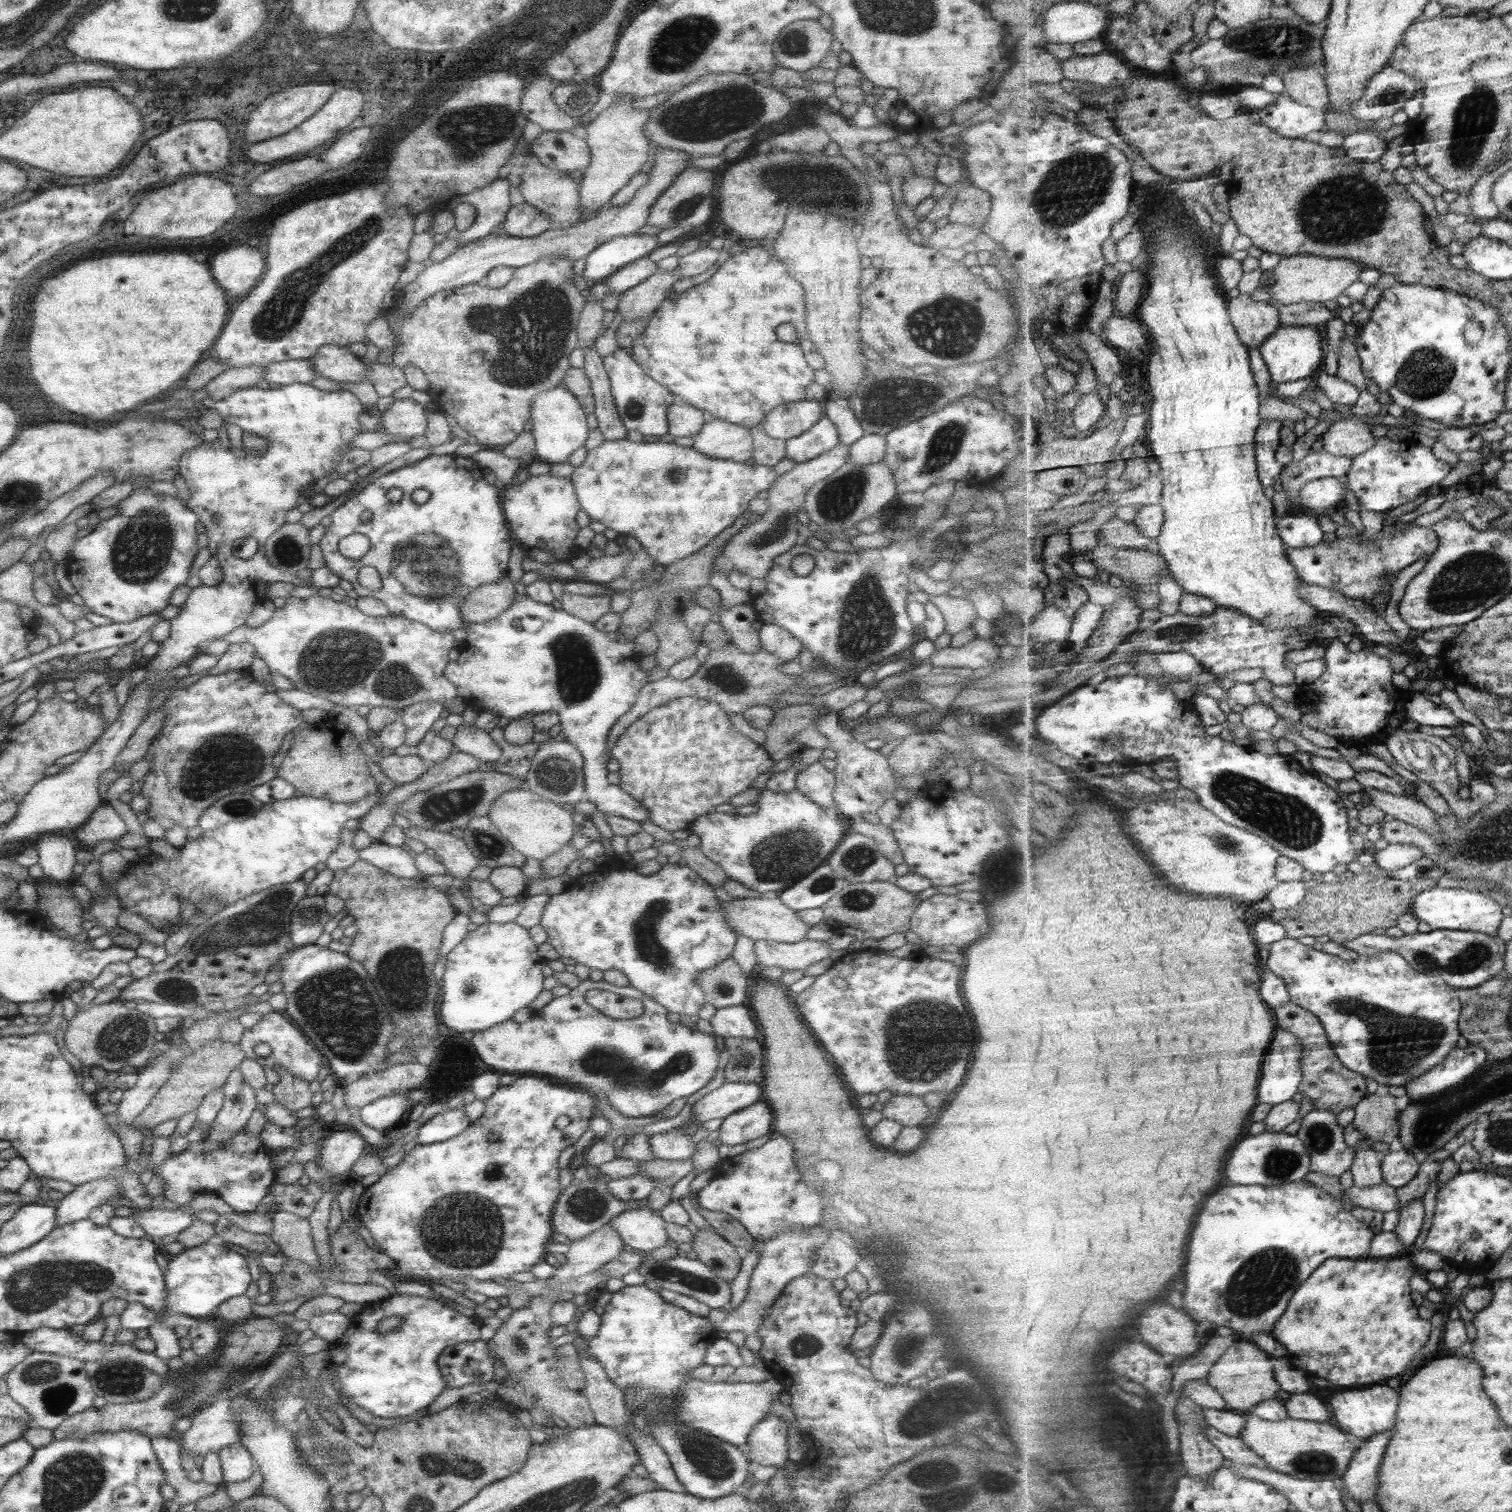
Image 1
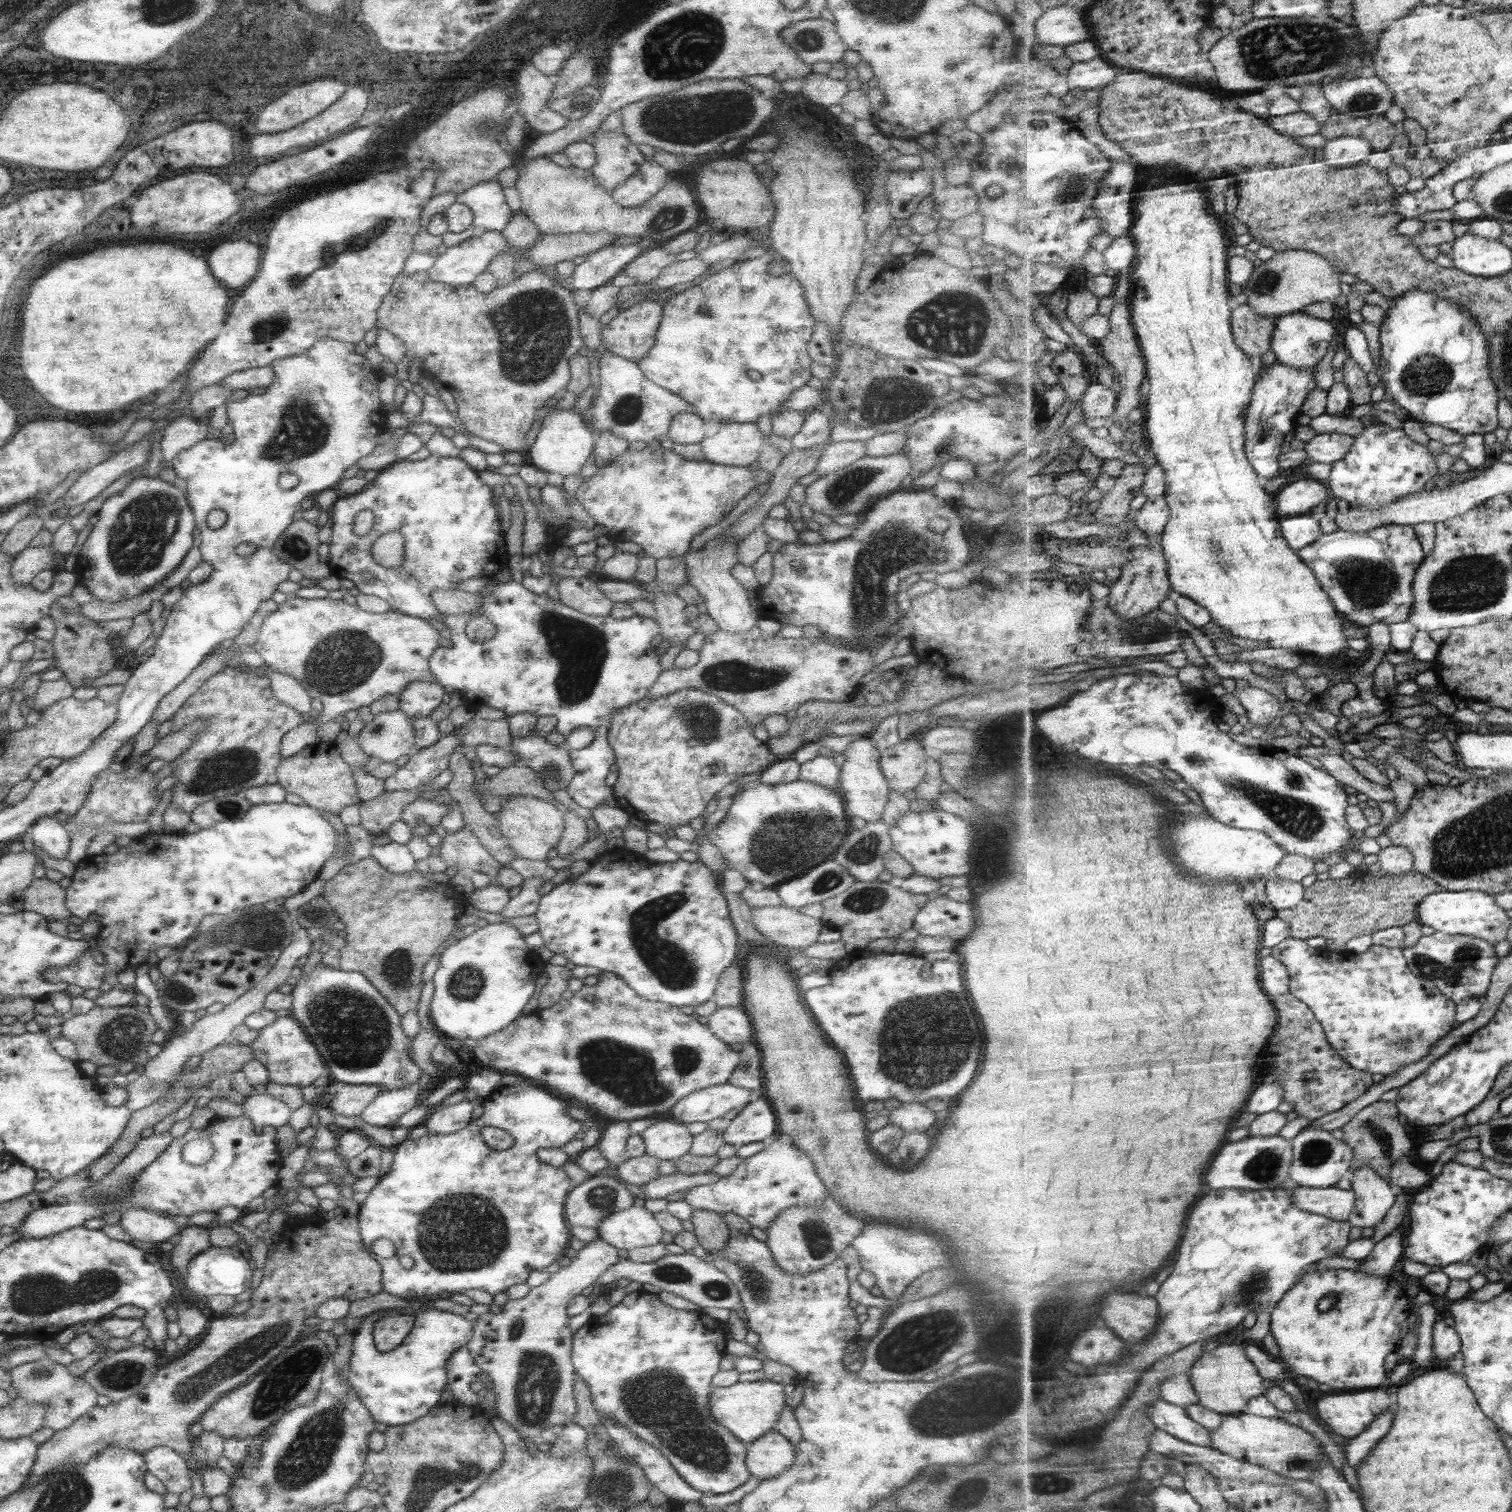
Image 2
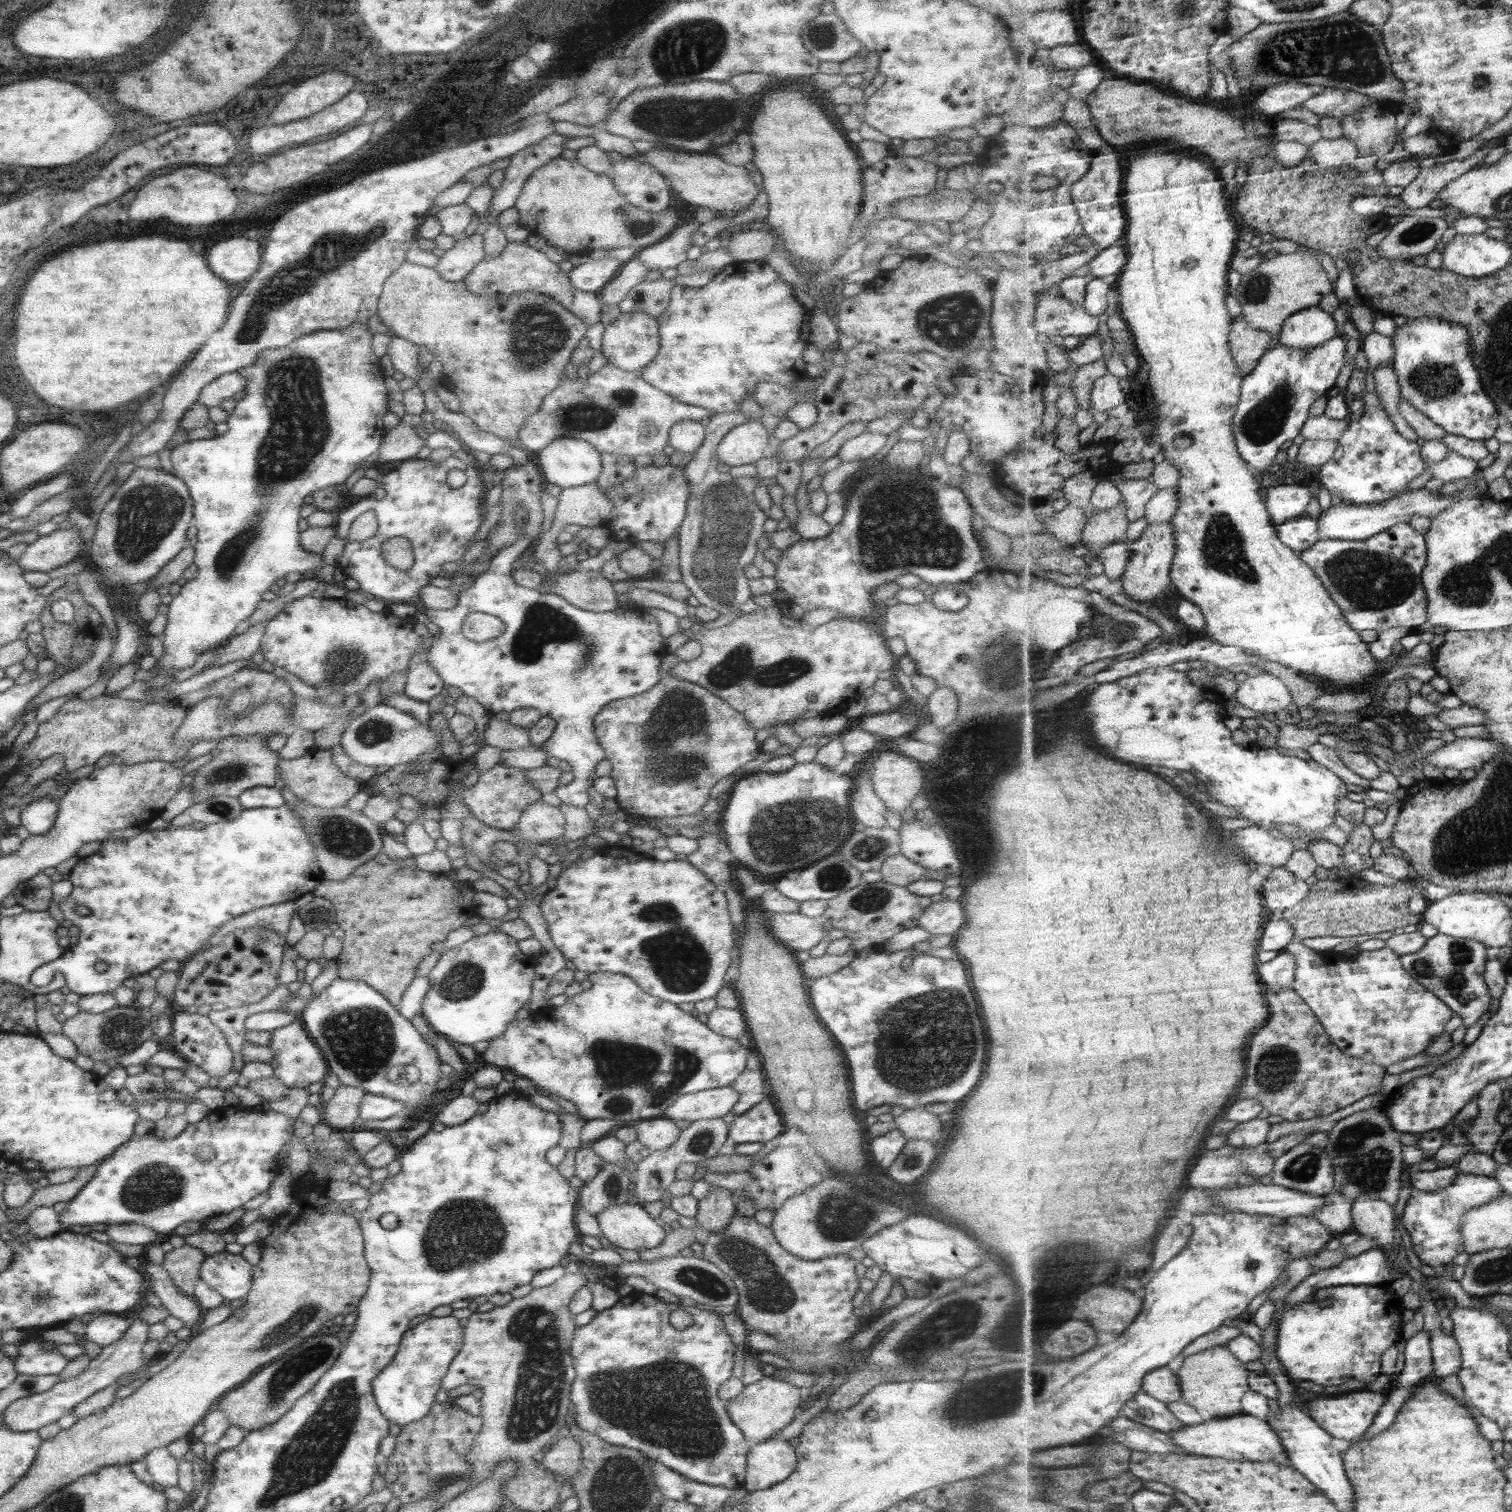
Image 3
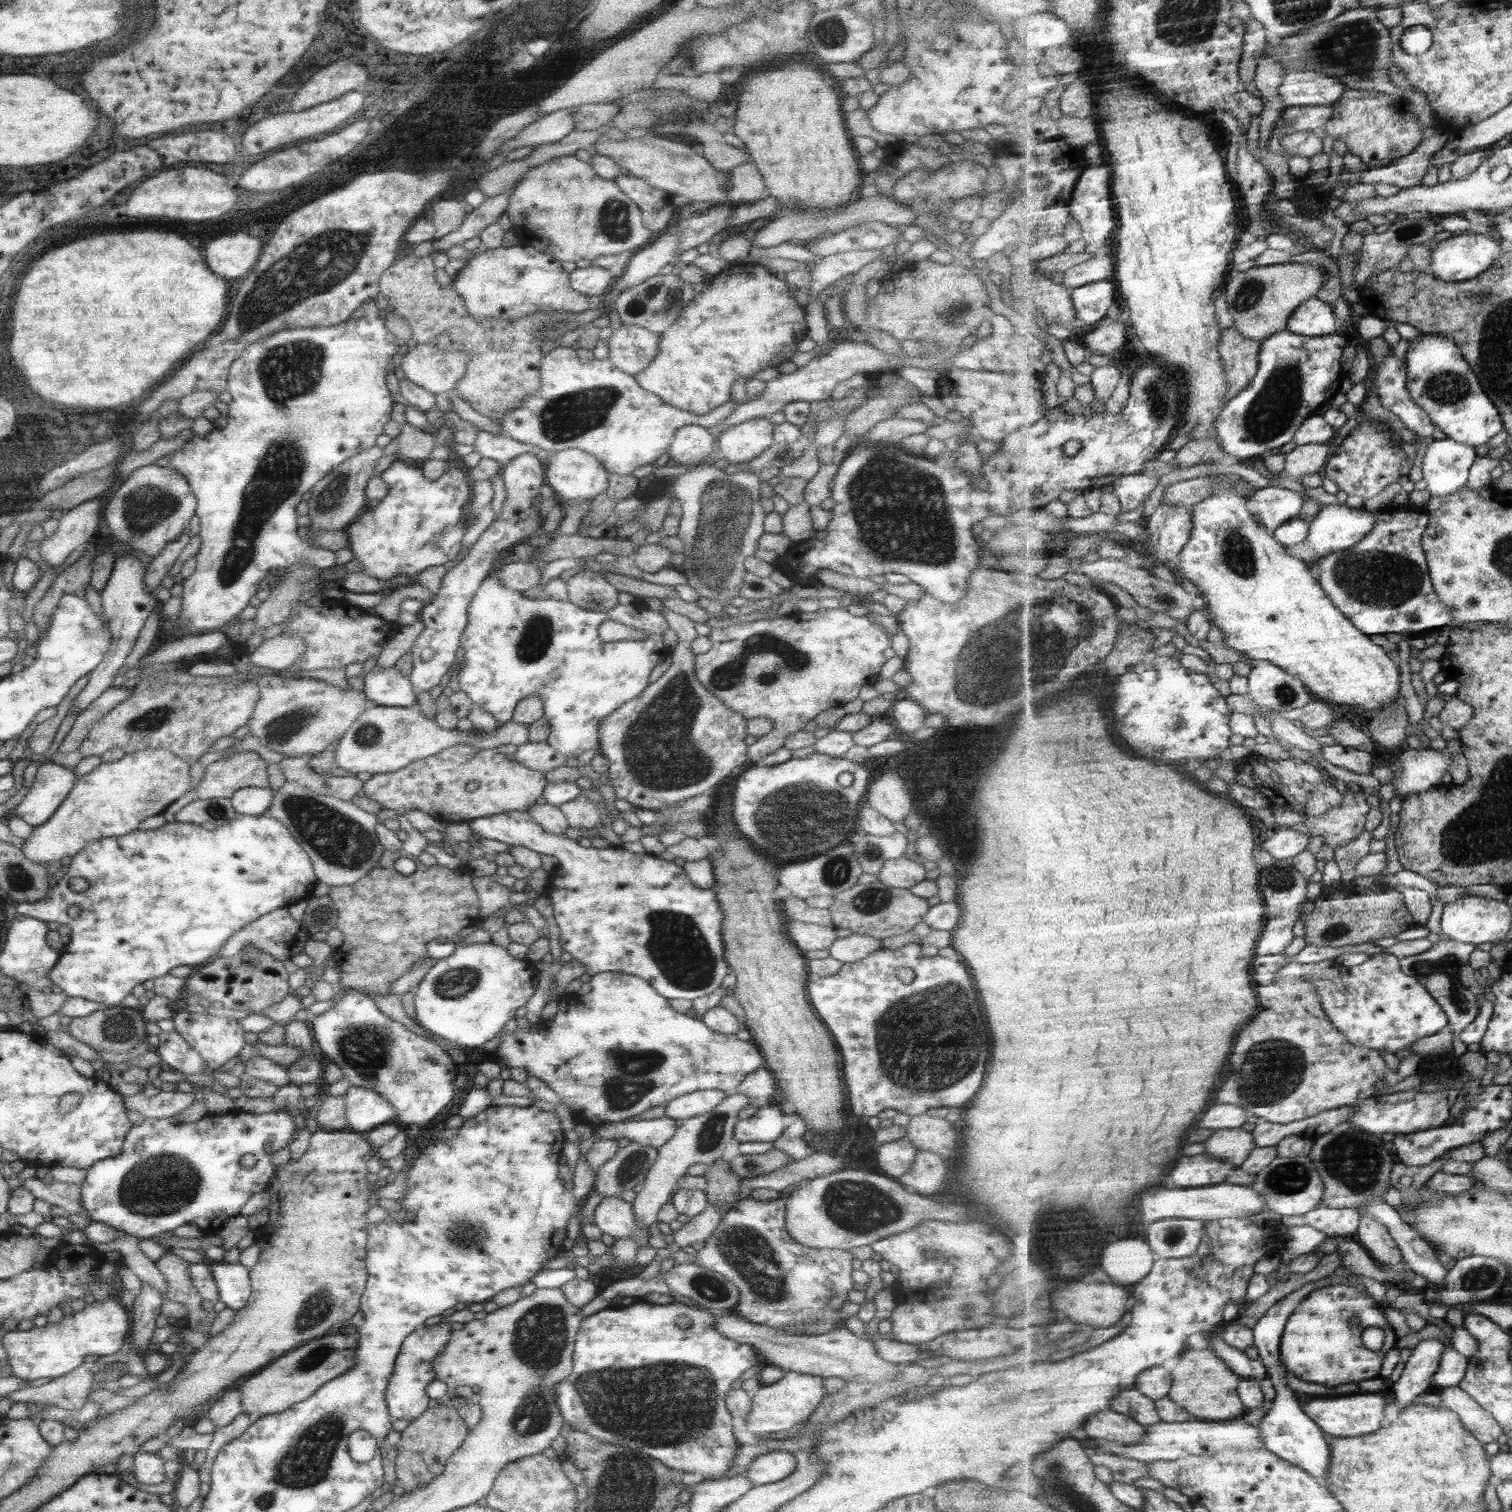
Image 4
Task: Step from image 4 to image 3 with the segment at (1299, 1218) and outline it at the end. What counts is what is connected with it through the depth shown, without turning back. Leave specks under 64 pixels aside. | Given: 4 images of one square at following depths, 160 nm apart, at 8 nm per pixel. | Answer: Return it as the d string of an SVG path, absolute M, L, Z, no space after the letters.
M1333 1190L1326 1197L1326 1205L1310 1217L1326 1224L1336 1236L1349 1233L1353 1228L1352 1204L1354 1202L1340 1190Z

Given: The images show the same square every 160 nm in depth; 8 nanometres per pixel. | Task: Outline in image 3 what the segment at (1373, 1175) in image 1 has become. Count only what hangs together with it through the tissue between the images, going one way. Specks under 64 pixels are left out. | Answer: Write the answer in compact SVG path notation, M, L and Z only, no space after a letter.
M1370 1194L1361 1195L1352 1204L1352 1217L1352 1226L1359 1236L1369 1236L1379 1247L1391 1248L1397 1218L1389 1201Z

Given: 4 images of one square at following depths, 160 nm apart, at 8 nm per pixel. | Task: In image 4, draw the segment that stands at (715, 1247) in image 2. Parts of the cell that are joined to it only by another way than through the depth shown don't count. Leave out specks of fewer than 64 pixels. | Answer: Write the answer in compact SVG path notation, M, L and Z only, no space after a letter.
M718 1158L713 1164L708 1164L702 1178L706 1204L716 1206L724 1213L741 1200L738 1198L741 1178L729 1169L724 1159Z

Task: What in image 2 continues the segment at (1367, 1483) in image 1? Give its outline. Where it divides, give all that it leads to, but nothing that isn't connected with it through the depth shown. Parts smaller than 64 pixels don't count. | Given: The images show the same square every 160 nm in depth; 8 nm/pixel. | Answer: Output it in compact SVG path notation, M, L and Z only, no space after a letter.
M1387 1410L1381 1414L1370 1427L1363 1431L1360 1436L1350 1439L1343 1448L1346 1453L1346 1460L1351 1467L1357 1470L1373 1452L1378 1442L1381 1442L1385 1435L1391 1430L1393 1424L1393 1410Z

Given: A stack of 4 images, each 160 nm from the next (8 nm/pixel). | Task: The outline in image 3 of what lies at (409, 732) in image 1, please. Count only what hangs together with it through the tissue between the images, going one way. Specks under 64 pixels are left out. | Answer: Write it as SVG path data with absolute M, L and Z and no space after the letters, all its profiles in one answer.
M428 646L417 651L409 660L402 691L409 699L423 703L435 699L443 690L443 684L427 663L427 652Z

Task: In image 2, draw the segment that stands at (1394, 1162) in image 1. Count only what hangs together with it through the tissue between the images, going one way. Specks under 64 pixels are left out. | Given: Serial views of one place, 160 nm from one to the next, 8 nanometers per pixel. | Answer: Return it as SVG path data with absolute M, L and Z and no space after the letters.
M1401 1158L1393 1164L1390 1182L1402 1190L1420 1190L1433 1182L1435 1176L1421 1168L1413 1158Z

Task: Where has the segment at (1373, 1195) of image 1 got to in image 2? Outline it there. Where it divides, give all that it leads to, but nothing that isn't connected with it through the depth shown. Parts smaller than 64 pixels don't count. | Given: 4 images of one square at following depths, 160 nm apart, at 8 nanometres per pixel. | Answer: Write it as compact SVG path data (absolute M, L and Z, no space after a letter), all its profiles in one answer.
M1297 1187L1292 1190L1292 1203L1303 1210L1319 1213L1335 1220L1349 1221L1355 1208L1356 1192L1351 1188L1342 1190L1337 1187L1309 1188Z

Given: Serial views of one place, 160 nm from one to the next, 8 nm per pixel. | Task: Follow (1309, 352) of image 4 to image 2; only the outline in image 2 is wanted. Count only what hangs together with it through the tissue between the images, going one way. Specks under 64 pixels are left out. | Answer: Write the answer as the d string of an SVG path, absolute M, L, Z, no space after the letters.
M1275 361L1256 378L1253 400L1246 416L1246 453L1262 481L1282 476L1283 469L1279 466L1279 454L1283 452L1281 444L1287 433L1298 426L1296 416L1301 412L1307 395L1317 388L1313 374L1315 367L1293 368Z

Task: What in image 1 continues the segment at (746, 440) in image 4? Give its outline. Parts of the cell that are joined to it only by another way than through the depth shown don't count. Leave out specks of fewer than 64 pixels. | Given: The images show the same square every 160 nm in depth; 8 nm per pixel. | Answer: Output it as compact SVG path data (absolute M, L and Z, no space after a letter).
M712 418L701 425L690 447L712 459L743 463L749 460L752 439L747 427Z

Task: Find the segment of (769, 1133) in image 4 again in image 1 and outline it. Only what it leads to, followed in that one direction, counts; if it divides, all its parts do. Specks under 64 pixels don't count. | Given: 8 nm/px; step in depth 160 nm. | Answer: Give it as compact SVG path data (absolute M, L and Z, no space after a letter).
M761 1099L725 1116L718 1129L718 1139L721 1145L735 1146L770 1133L771 1129L772 1115L769 1106Z

